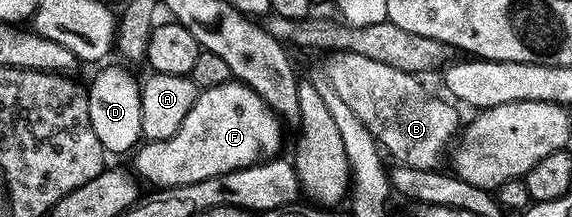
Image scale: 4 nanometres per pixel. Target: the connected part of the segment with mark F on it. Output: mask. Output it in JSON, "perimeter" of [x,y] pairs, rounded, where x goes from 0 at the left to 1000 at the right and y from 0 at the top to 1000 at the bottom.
{"perimeter":[[[404,373],[355,401],[343,484],[322,539],[322,576],[301,631],[250,654],[233,700],[231,788],[250,848],[332,862],[484,719],[493,677],[493,585],[495,553],[434,392]]]}

